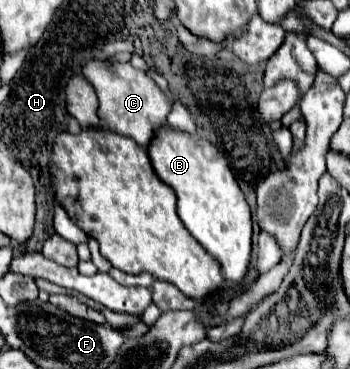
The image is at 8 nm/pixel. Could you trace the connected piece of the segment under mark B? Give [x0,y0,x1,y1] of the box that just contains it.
[148,128,252,284]

